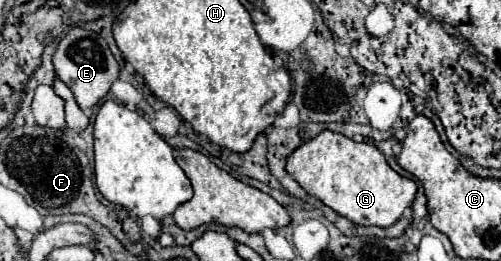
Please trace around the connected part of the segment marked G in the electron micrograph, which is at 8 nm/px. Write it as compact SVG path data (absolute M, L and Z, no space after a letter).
M323 130L313 140L299 146L299 150L287 158L287 172L307 194L359 226L387 228L395 224L417 194L417 184L397 174L373 144L355 142L331 130Z

